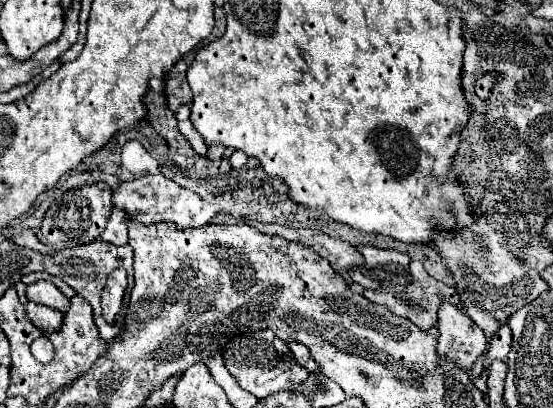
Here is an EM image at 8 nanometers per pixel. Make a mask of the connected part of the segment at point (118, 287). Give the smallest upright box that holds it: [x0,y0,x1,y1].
[103,269,127,325]

